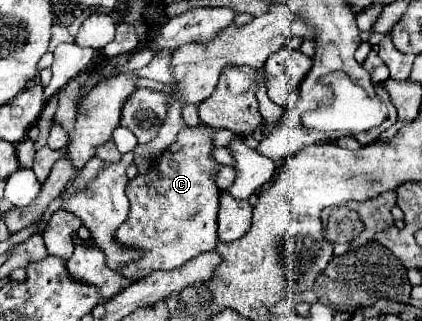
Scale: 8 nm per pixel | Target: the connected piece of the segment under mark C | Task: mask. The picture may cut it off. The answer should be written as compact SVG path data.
M196 125L196 127L182 127L182 131L176 135L176 141L152 161L152 165L146 169L146 173L140 173L138 177L128 181L126 195L130 199L130 215L128 219L118 227L116 231L116 241L122 247L134 249L140 253L138 259L130 261L130 265L120 267L120 275L130 279L130 281L140 281L142 277L150 275L152 271L158 269L176 269L188 259L212 251L216 239L216 213L218 213L218 199L220 199L220 189L216 185L216 173L222 167L214 157L212 151L216 149L214 145L214 135L216 127L206 127L206 125Z

